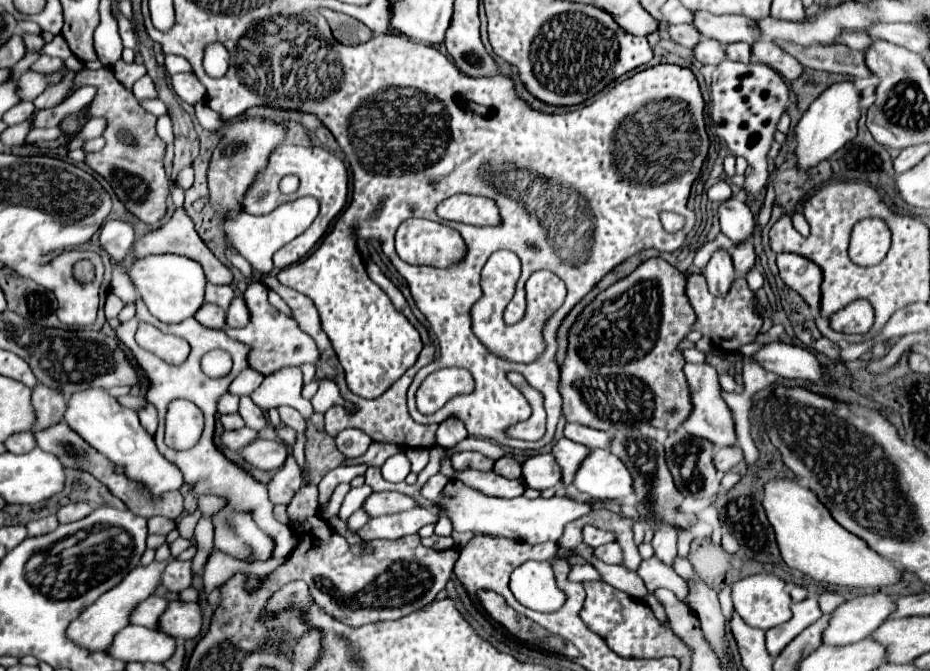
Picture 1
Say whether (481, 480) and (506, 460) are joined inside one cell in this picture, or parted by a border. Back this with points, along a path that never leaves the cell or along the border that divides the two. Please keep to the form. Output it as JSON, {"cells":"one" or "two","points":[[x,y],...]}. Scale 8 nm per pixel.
{"cells":"two","points":[[492,470],[497,475],[501,475],[501,477],[506,477],[507,479],[521,478]]}

